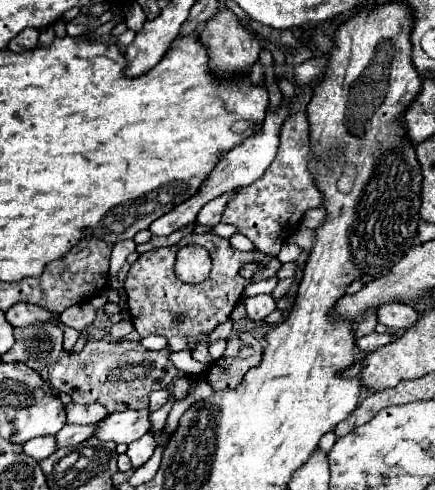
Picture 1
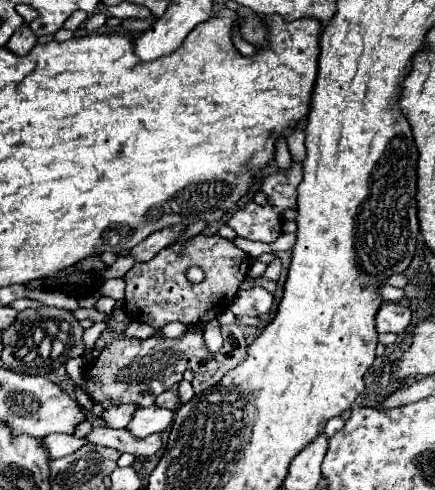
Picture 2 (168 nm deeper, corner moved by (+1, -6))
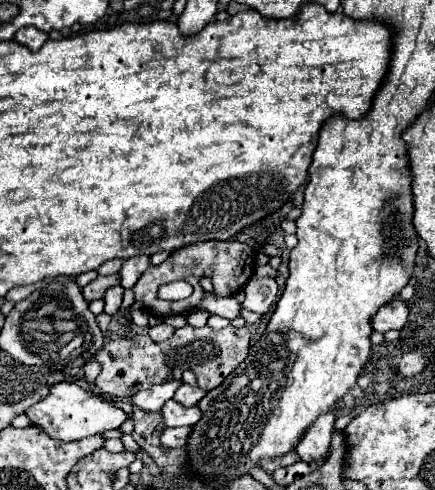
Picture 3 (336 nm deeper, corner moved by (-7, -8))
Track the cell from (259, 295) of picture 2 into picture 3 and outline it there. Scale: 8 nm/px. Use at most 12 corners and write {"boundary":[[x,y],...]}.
{"boundary":[[252,276],[242,290],[242,306],[266,314],[276,302],[278,284]]}

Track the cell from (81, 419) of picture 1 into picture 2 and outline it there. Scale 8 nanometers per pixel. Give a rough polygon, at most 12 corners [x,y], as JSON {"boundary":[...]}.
{"boundary":[[112,406],[100,420],[112,428],[126,428],[136,406]]}

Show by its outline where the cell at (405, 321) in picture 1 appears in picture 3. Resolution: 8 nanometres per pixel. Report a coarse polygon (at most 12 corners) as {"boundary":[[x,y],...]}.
{"boundary":[[390,300],[372,316],[380,334],[400,330],[408,320],[408,306]]}

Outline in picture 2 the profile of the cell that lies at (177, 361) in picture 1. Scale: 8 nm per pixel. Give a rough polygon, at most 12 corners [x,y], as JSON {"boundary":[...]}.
{"boundary":[[170,322],[162,329],[167,338],[178,338],[187,331],[180,322]]}

